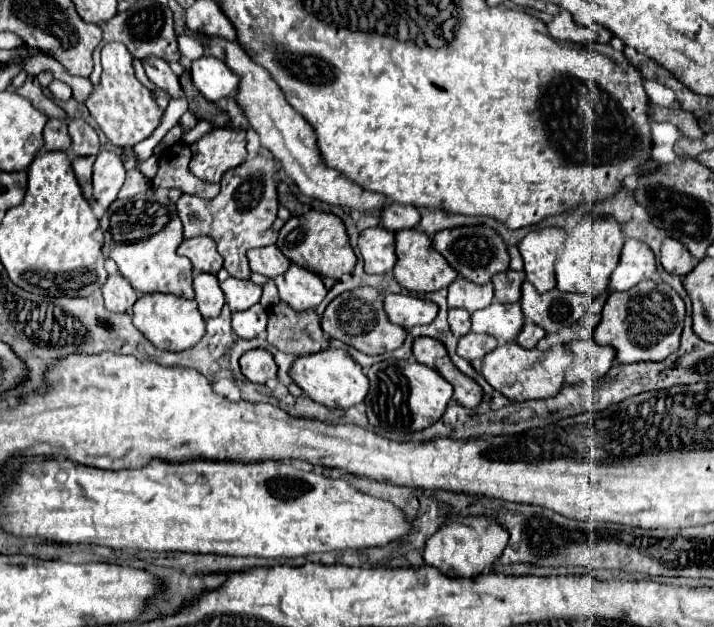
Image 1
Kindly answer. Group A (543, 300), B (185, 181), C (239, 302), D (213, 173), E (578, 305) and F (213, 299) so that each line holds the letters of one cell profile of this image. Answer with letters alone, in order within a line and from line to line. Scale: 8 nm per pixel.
A E
B
C
D
F

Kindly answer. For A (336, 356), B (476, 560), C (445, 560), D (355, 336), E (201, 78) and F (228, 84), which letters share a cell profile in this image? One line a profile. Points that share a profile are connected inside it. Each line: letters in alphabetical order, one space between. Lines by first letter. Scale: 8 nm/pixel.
A
B C
D
E F

